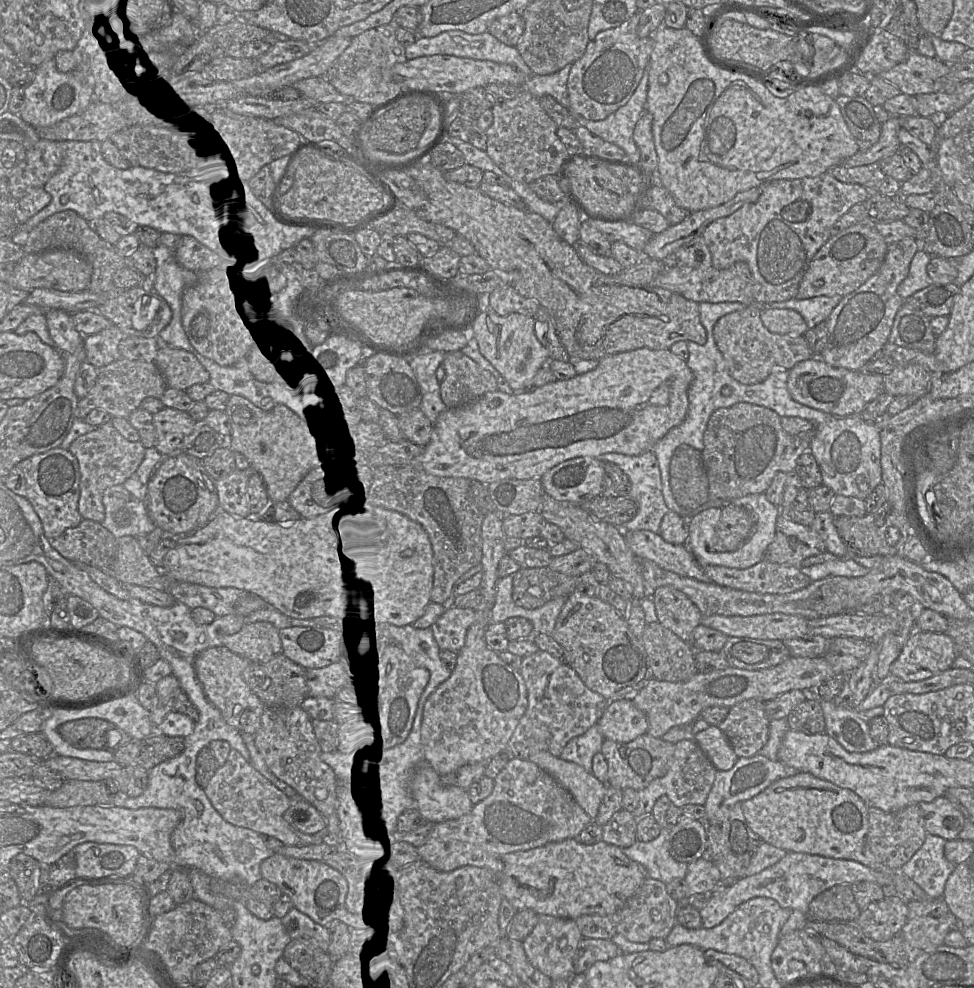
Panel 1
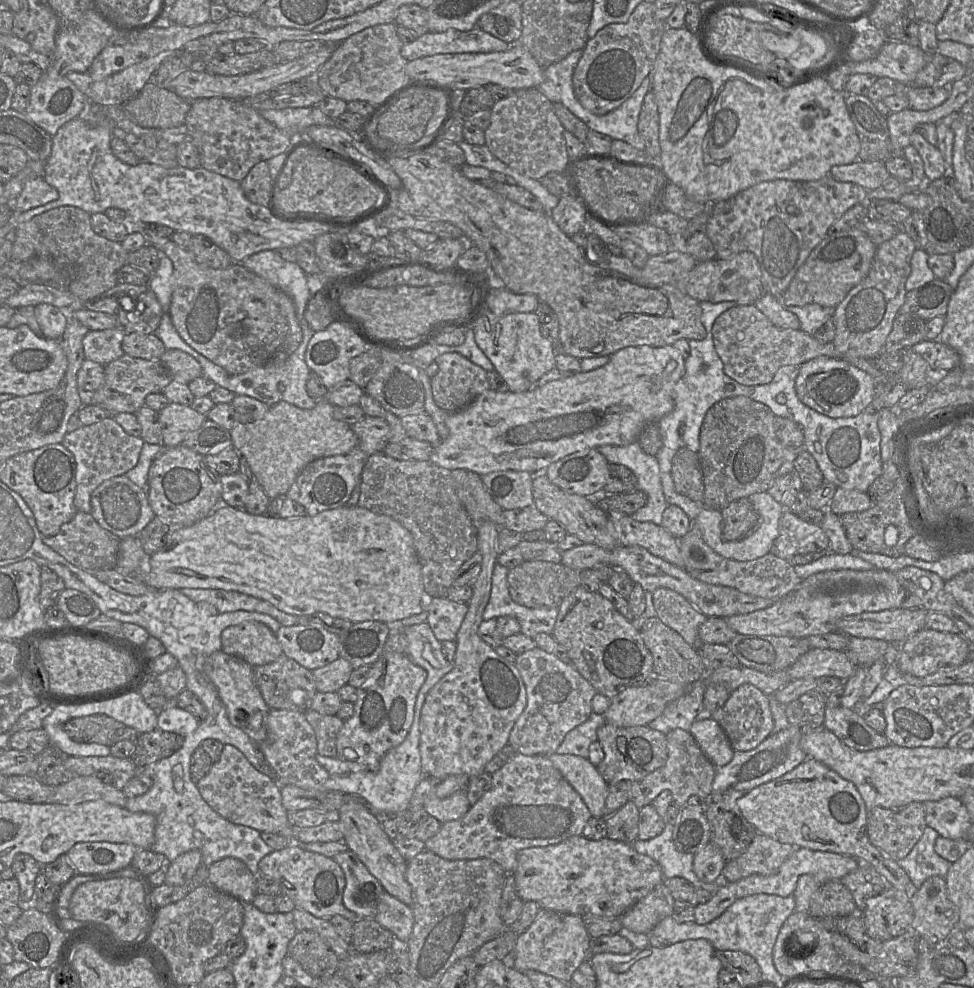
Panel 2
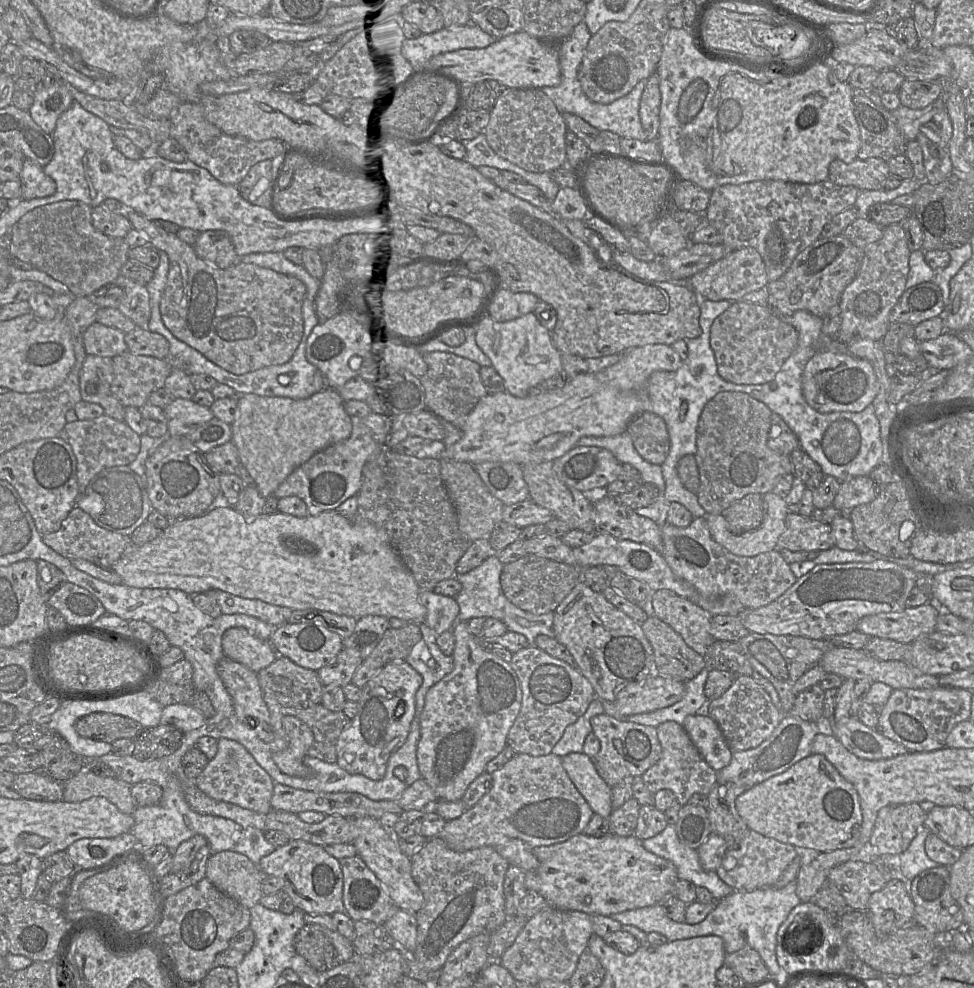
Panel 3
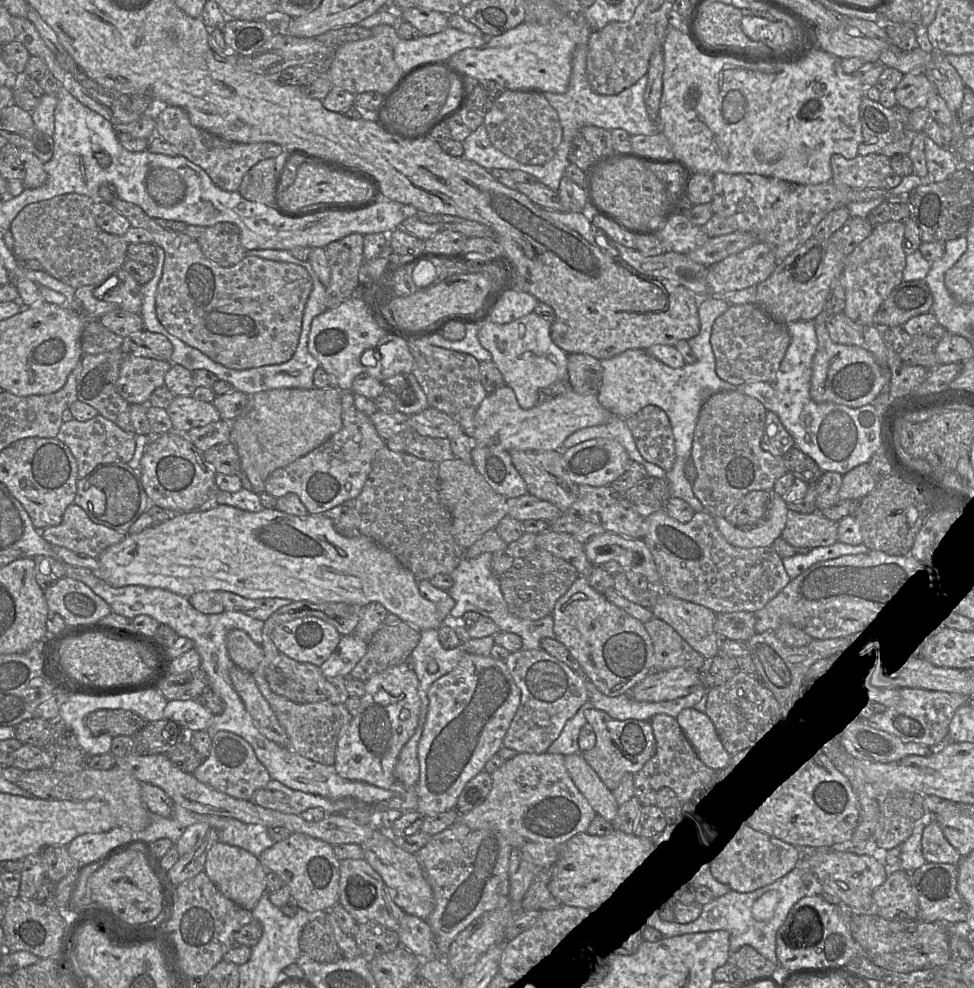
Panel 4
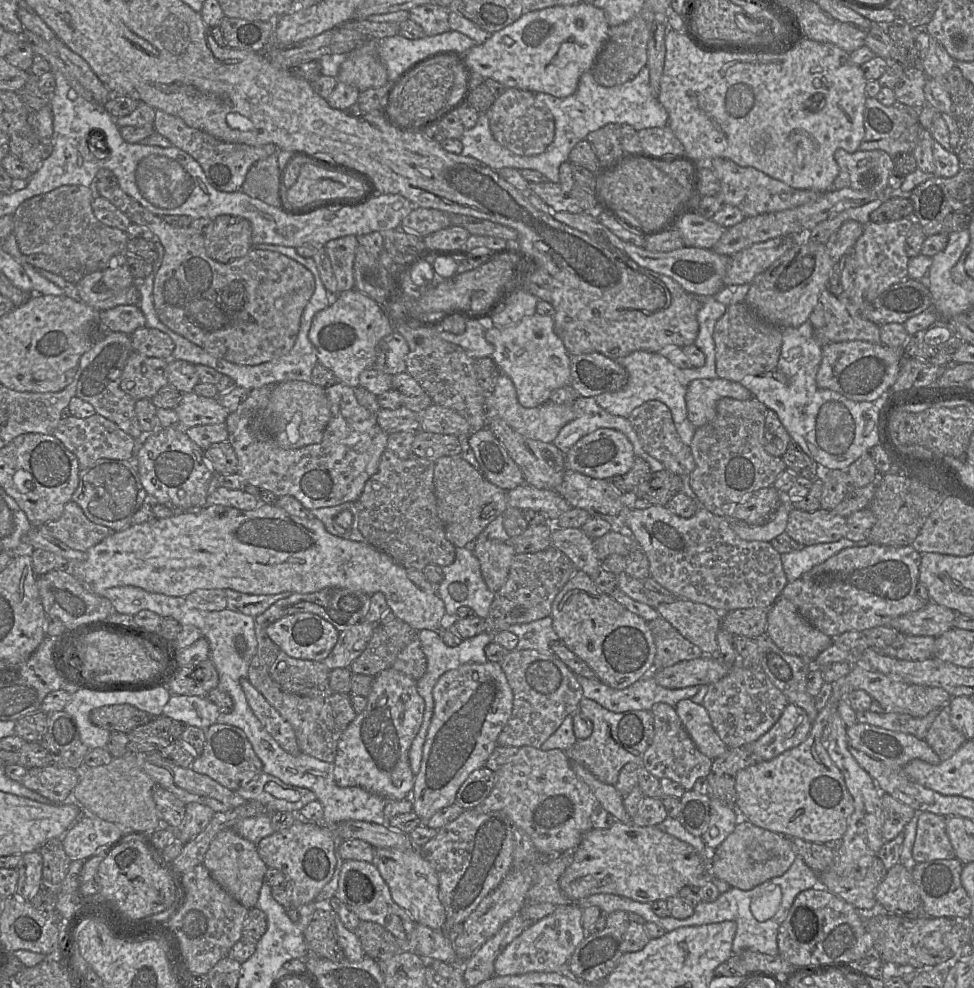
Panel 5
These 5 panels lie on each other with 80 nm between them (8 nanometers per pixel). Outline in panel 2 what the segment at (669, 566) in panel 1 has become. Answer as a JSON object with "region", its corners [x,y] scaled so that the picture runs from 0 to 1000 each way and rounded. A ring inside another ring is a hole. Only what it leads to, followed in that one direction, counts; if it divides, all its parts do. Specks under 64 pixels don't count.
{"region":[[[638,518],[623,520],[637,552],[660,554],[669,562],[702,576],[696,548],[680,531],[657,528]]]}

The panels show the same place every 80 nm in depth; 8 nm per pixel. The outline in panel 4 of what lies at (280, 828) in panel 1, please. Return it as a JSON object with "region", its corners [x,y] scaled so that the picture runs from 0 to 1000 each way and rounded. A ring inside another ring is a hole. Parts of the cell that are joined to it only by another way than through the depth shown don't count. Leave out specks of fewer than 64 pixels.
{"region":[[[224,740],[217,746],[215,763],[198,784],[219,799],[247,810],[258,810],[262,801],[270,798],[278,788],[256,752],[235,740]]]}

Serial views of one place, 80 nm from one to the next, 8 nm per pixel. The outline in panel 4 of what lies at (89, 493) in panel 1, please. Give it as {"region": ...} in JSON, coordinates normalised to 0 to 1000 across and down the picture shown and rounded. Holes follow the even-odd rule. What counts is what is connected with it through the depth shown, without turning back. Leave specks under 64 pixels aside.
{"region":[[[101,419],[89,426],[74,424],[65,427],[57,442],[72,454],[78,465],[80,485],[83,485],[103,470],[131,469],[139,457],[139,441]]]}

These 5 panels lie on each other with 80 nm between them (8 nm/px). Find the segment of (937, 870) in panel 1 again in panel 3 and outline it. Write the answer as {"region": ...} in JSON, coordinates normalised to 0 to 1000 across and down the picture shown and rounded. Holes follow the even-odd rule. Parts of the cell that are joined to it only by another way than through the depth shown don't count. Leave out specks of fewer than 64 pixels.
{"region":[[[948,834],[933,857],[923,865],[923,888],[927,891],[935,892],[947,882],[964,877],[950,862],[950,850],[955,842],[955,839]]]}

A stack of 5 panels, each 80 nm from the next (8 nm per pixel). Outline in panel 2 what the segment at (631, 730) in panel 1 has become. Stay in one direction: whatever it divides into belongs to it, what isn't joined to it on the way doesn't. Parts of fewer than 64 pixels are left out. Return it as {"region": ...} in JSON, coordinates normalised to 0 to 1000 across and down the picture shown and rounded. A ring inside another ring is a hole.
{"region":[[[664,692],[644,696],[626,710],[621,731],[634,736],[665,735],[680,723],[685,711]]]}

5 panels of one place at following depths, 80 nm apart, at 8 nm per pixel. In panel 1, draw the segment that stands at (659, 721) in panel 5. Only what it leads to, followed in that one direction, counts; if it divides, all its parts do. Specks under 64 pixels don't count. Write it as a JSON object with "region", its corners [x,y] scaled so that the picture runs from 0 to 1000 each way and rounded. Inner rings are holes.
{"region":[[[699,749],[693,753],[690,773],[683,785],[670,789],[664,797],[654,801],[656,814],[650,822],[653,829],[669,823],[676,808],[684,805],[690,814],[701,818],[706,814],[724,815],[734,790],[736,778],[713,749]]]}

